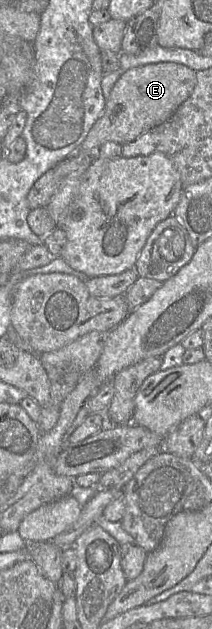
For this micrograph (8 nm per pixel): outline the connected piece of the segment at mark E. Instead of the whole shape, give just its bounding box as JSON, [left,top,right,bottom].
[27,62,196,209]

